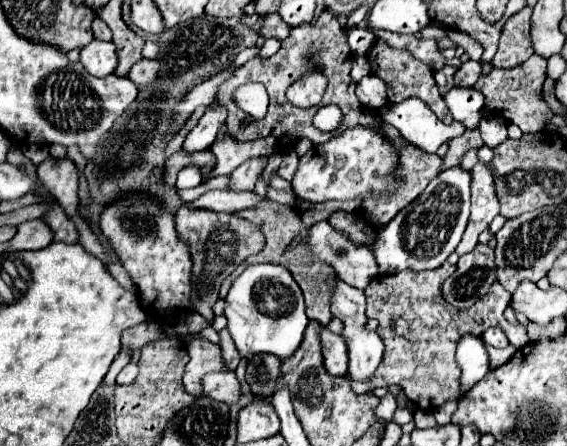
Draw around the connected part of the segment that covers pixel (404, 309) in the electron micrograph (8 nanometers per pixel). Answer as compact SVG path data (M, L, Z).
M445 262L445 266L439 266L437 270L379 274L365 288L367 314L369 318L377 318L377 334L385 342L383 362L377 368L373 386L399 384L407 398L421 410L435 410L449 400L459 400L461 368L455 364L455 344L463 334L483 334L487 328L499 326L513 346L523 348L529 344L525 326L513 326L503 316L505 306L511 302L511 294L499 282L495 282L489 288L489 294L469 310L457 310L445 302L441 286L453 270L455 266Z

